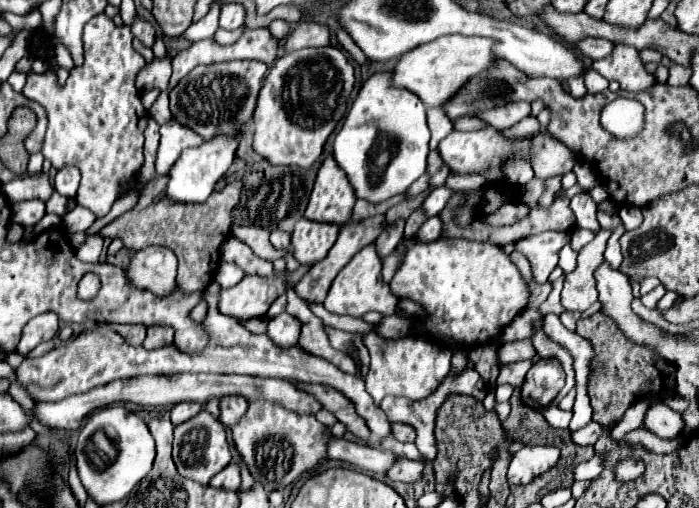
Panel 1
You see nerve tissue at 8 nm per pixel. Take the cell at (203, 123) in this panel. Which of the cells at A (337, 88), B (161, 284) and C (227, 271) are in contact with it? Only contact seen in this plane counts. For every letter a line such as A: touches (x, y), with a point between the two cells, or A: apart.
A: touches (258, 95)
B: apart
C: apart

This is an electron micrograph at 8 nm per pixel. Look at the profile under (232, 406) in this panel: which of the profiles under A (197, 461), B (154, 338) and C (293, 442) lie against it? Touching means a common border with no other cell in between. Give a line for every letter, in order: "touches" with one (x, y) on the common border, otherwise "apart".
A: touches (222, 423)
B: apart
C: touches (243, 416)

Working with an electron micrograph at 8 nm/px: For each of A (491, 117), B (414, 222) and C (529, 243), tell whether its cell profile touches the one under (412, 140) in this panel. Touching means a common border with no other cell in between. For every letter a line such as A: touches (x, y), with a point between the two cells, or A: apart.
A: apart
B: apart
C: apart

